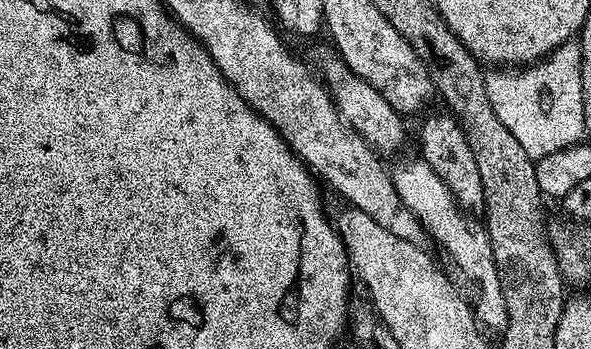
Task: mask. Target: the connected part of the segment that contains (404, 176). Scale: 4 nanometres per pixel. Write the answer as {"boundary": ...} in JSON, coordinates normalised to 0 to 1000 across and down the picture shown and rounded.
{"boundary":[[[701,450],[660,490],[665,527],[672,539],[672,562],[679,562],[682,590],[692,607],[699,607],[699,619],[716,648],[717,673],[724,685],[731,682],[756,725],[758,745],[794,805],[810,817],[804,831],[804,860],[800,854],[800,891],[805,914],[819,937],[856,937],[858,874],[841,791],[831,691],[819,639],[788,607],[780,607],[753,516],[746,516],[746,504],[739,504],[739,493],[733,493],[733,481],[726,481],[726,470],[717,464],[714,450]]]}

